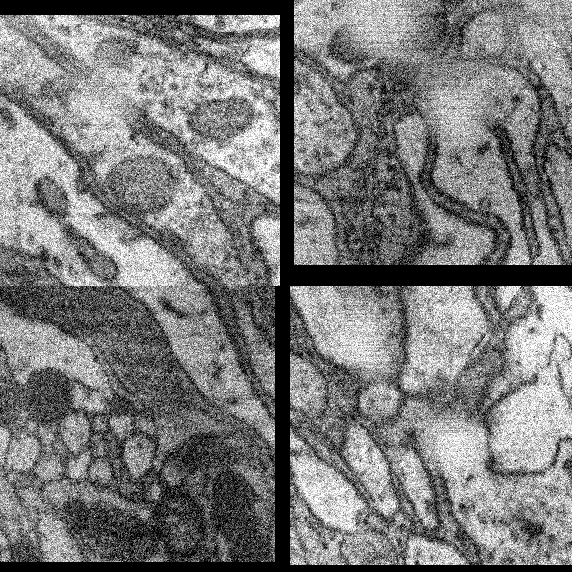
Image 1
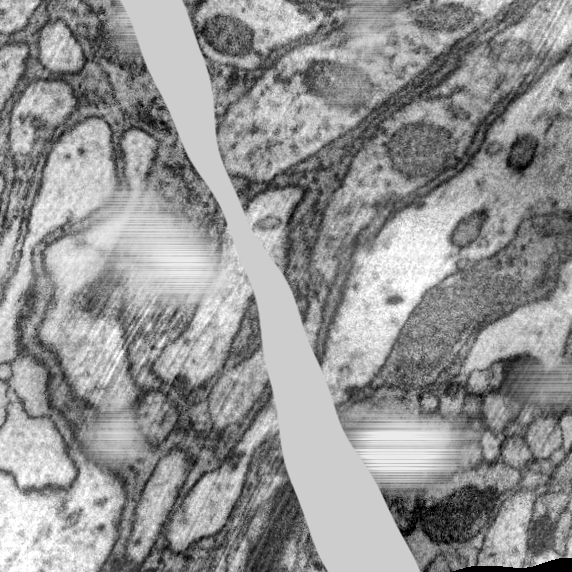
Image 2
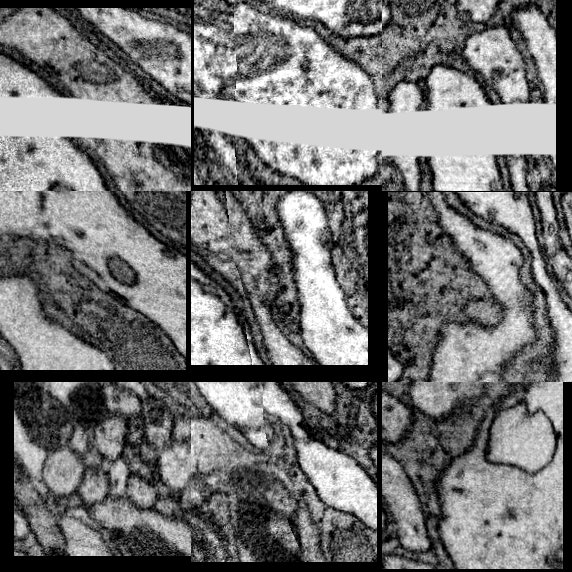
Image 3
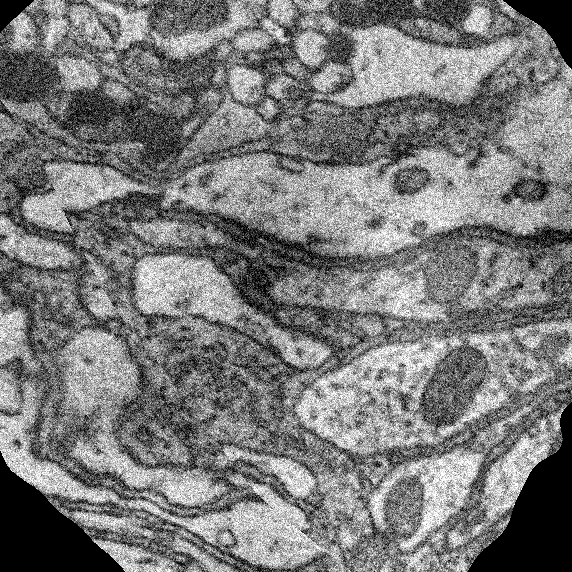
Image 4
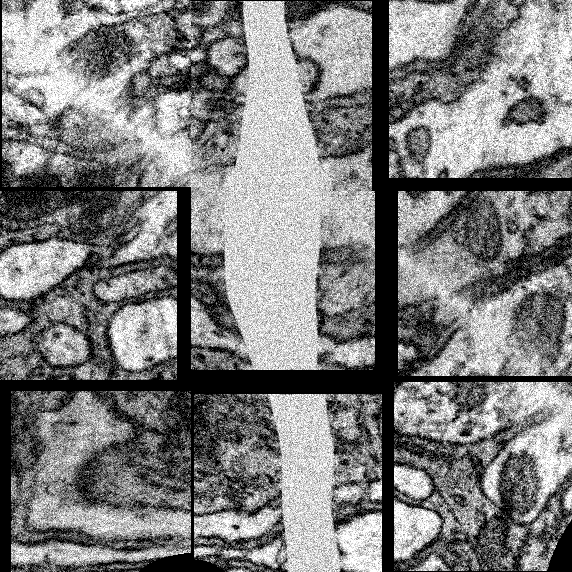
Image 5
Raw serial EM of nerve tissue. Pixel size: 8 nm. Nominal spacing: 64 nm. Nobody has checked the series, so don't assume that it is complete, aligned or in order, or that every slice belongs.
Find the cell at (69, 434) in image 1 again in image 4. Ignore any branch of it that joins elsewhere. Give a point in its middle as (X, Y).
(312, 48)

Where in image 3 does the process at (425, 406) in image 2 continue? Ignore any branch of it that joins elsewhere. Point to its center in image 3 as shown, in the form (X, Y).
(183, 425)

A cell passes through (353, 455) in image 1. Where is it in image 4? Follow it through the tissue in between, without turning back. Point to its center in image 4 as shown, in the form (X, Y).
(20, 246)

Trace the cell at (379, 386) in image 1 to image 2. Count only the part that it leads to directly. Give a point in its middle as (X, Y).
(156, 414)

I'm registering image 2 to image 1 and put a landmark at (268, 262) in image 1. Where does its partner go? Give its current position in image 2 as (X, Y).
(297, 228)

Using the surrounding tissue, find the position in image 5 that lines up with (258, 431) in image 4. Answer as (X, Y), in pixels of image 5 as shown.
(356, 458)

